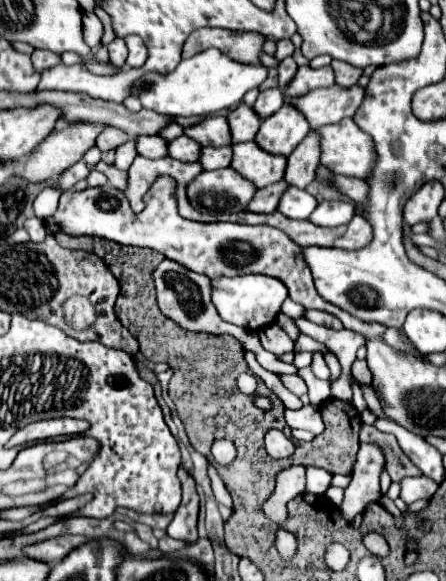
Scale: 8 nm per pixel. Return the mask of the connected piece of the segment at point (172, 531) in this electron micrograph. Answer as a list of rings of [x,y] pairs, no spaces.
[[[180,465],[178,477],[182,481],[182,503],[178,511],[174,513],[172,523],[168,525],[166,533],[172,539],[180,541],[198,541],[198,531],[196,531],[196,521],[198,521],[198,493],[196,493],[196,483],[194,477]]]

